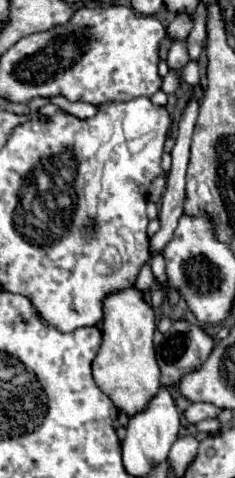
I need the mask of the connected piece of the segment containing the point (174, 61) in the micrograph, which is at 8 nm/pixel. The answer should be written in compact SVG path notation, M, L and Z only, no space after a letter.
M172 42L172 46L170 46L170 52L168 52L168 68L170 70L174 70L174 72L180 72L188 62L190 62L190 58L188 58L188 52L186 52L186 42Z

